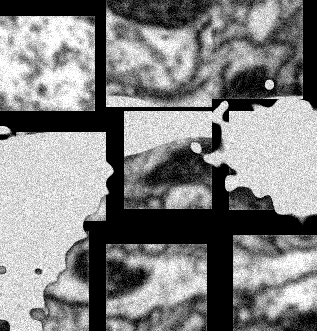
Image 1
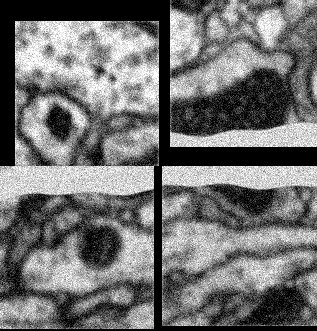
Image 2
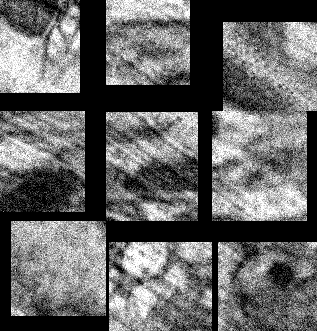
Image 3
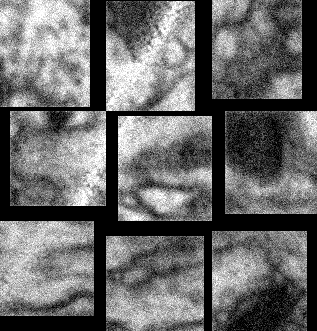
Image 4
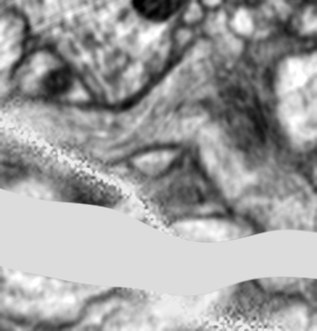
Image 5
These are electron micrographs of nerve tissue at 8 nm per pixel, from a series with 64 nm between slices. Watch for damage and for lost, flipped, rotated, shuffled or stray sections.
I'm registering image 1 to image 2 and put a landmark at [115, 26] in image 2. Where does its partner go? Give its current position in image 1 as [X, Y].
[78, 26]

